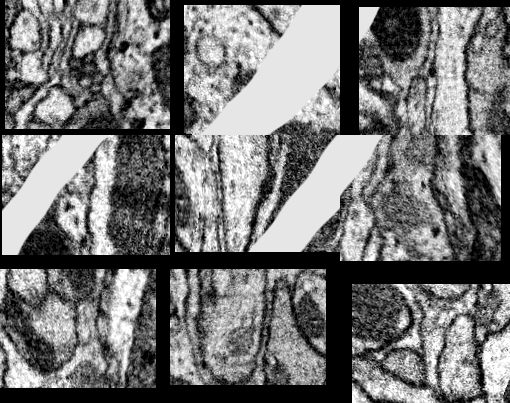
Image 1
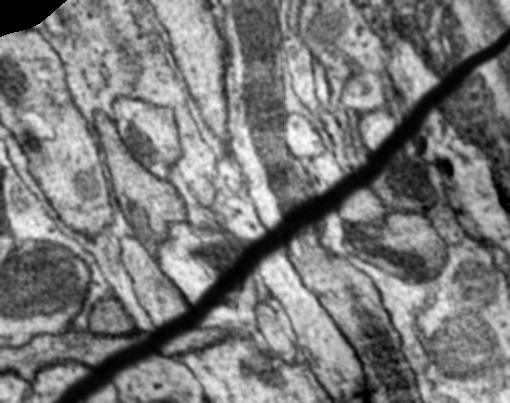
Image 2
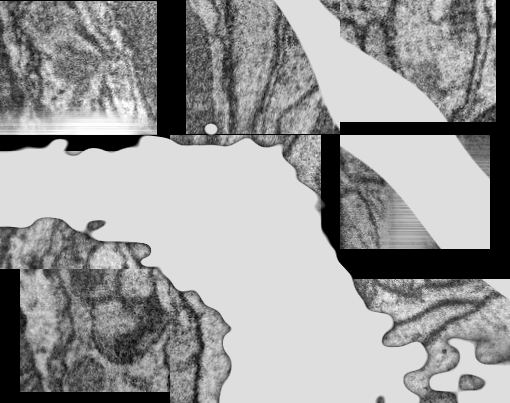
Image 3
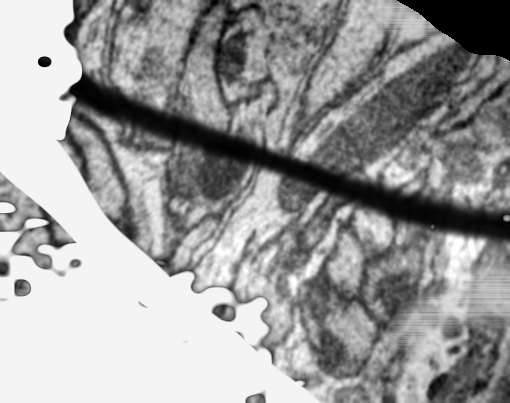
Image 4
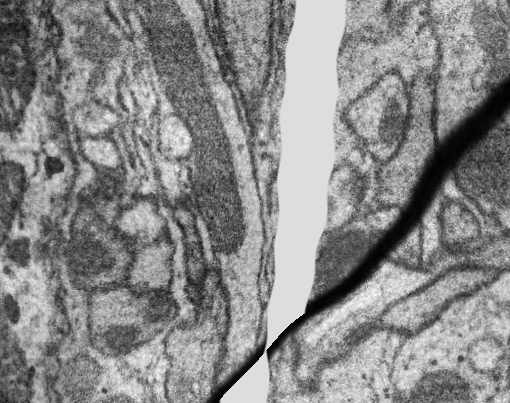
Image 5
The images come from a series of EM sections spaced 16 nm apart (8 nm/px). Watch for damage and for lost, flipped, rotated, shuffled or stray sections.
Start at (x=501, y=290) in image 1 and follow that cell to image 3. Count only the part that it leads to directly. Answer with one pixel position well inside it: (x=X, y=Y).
(x=310, y=173)

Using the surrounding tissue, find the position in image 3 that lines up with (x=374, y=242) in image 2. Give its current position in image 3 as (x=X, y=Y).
(x=141, y=321)

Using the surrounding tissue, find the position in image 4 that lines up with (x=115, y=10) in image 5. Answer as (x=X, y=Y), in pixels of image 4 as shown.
(x=461, y=114)

